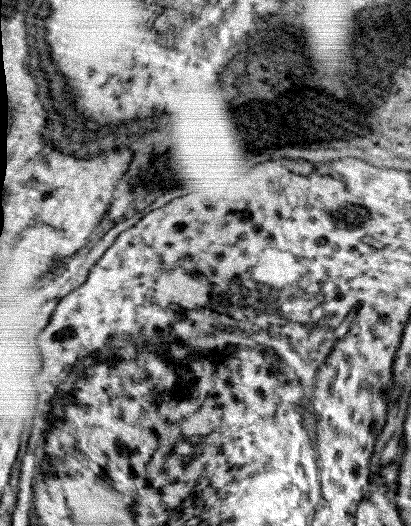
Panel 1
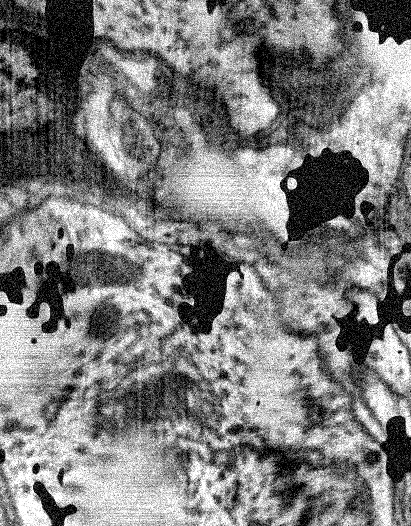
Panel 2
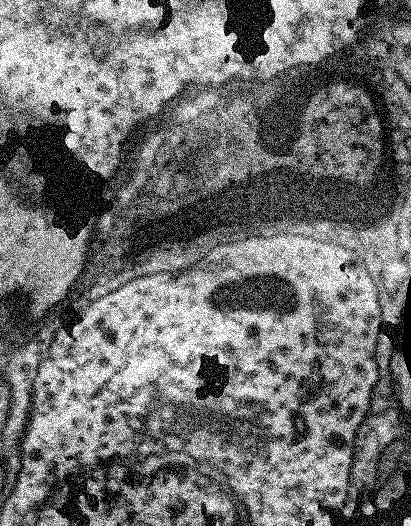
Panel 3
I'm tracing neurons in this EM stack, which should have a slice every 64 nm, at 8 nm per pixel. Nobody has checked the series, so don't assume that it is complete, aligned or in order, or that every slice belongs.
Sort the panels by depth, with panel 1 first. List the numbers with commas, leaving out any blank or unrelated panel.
1, 3, 2

